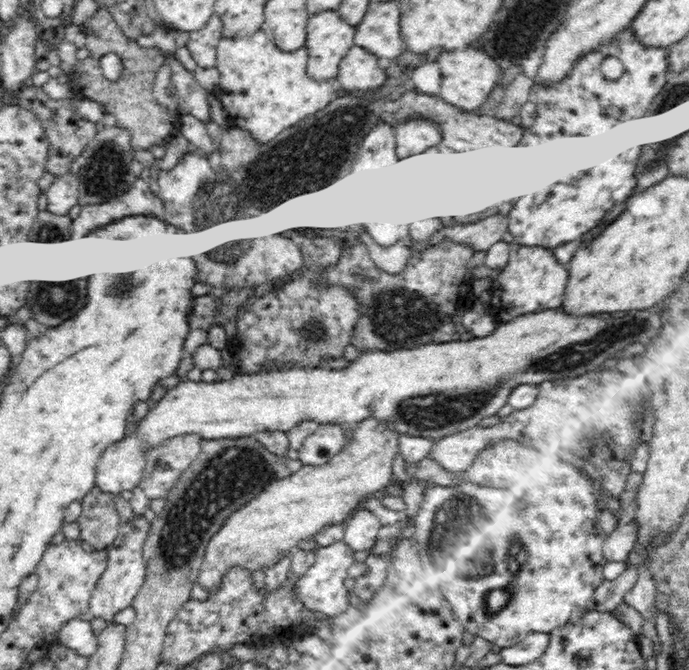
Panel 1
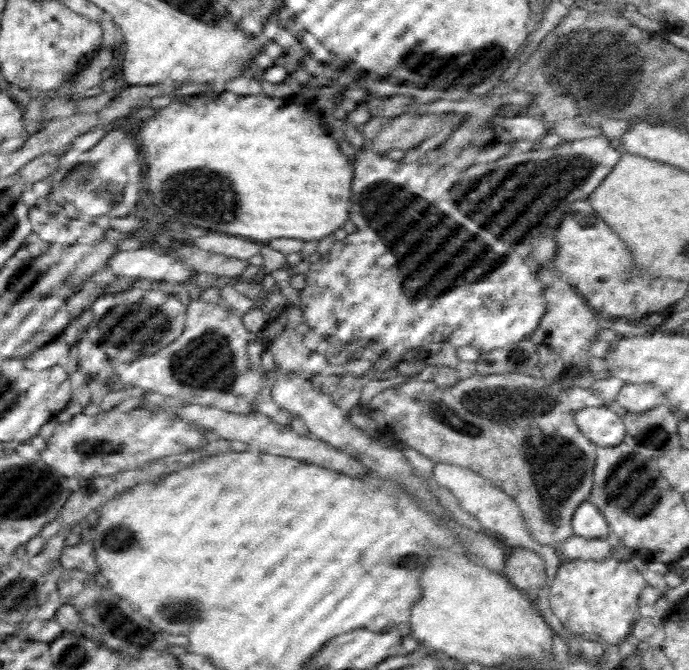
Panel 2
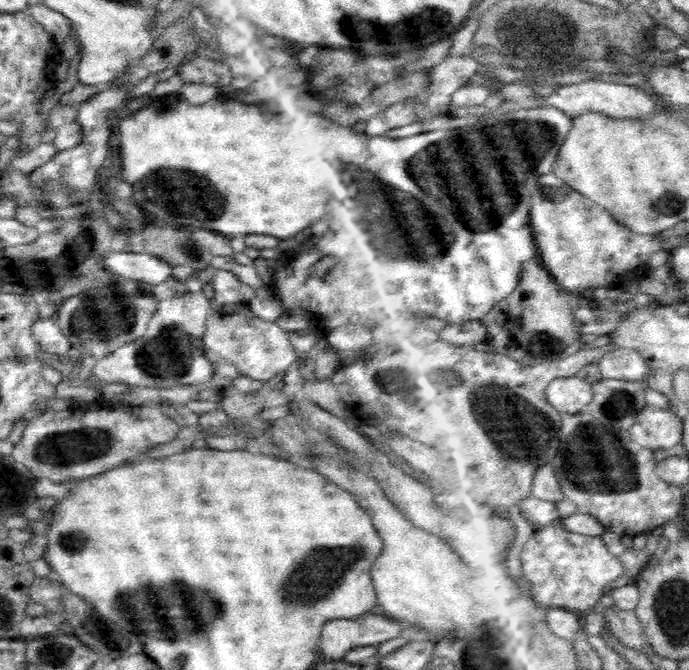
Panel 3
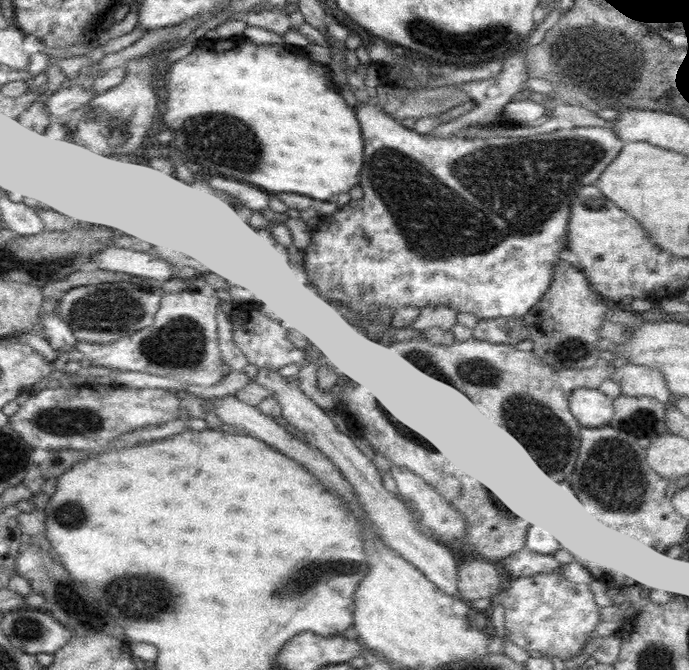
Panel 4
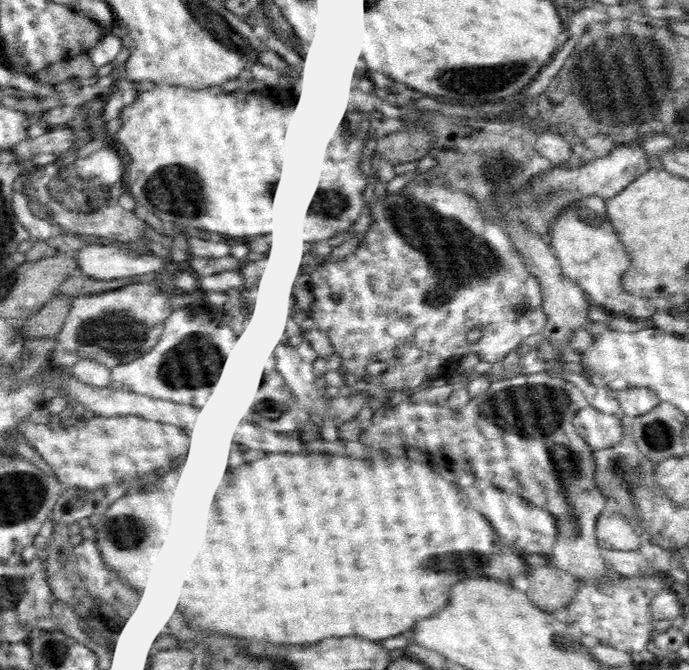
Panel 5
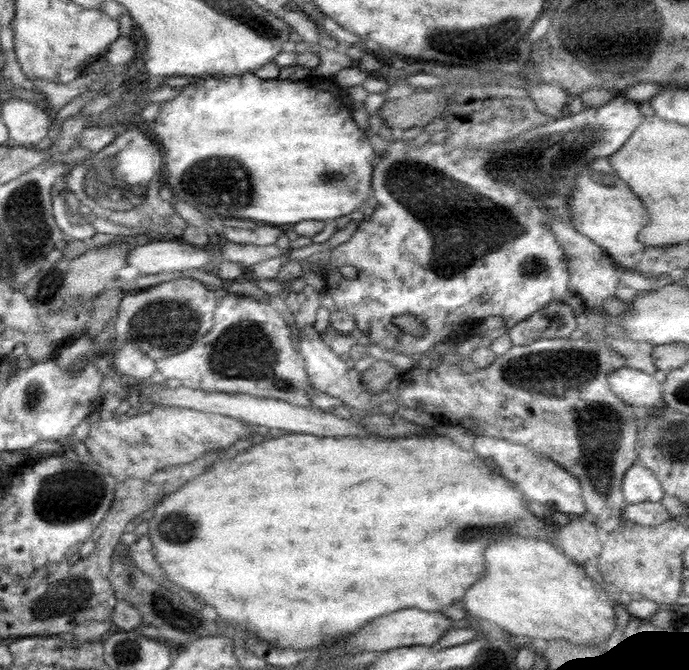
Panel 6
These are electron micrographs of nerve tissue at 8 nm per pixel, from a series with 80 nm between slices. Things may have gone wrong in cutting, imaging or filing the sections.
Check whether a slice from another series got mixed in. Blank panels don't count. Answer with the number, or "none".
1

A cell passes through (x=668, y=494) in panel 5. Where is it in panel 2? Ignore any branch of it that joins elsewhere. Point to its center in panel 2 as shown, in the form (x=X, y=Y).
(x=684, y=471)

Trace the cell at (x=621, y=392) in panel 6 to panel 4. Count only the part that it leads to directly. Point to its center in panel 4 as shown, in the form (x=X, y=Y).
(x=588, y=407)

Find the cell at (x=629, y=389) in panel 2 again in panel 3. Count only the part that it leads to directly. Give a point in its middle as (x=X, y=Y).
(x=619, y=364)

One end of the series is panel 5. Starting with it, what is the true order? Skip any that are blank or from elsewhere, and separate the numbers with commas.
5, 6, 2, 4, 3

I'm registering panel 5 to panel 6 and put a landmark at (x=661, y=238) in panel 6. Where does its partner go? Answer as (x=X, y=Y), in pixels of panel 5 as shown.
(x=647, y=284)

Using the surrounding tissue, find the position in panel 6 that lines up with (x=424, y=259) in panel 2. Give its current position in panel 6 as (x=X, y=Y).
(x=453, y=232)

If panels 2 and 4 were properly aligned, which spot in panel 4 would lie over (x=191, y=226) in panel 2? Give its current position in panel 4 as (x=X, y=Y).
(x=200, y=169)

